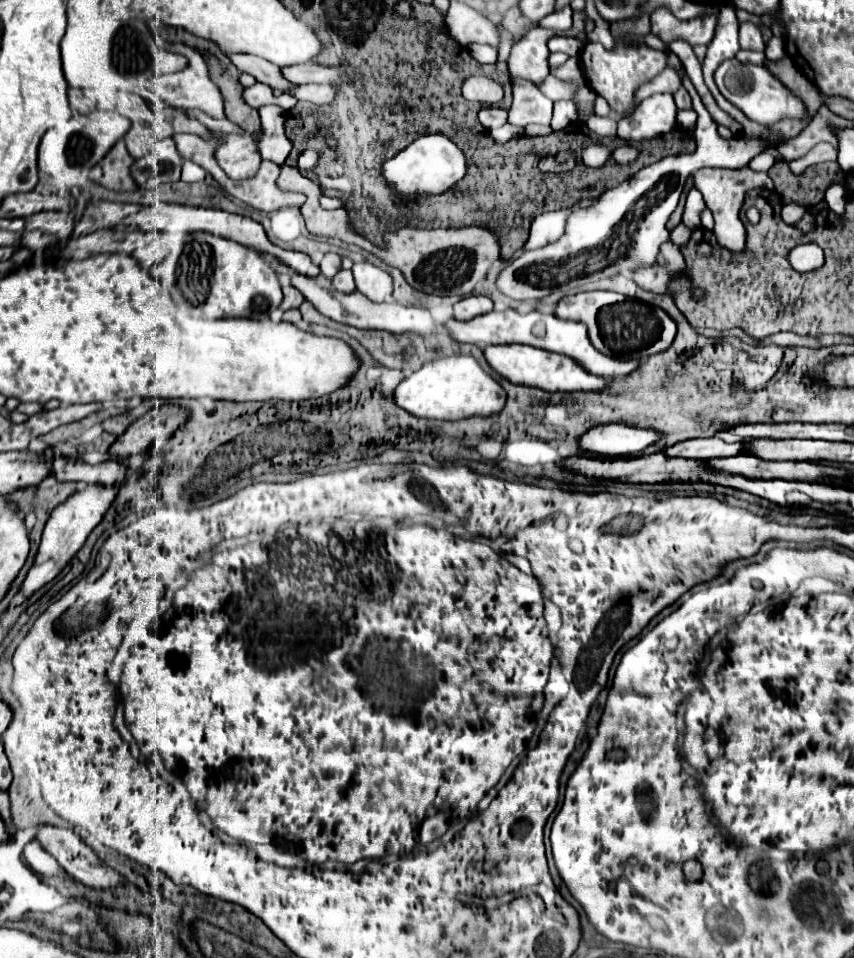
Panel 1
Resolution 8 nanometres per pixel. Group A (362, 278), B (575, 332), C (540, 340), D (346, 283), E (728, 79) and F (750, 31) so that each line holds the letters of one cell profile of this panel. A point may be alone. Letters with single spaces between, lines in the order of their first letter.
A
B C
D
E
F

